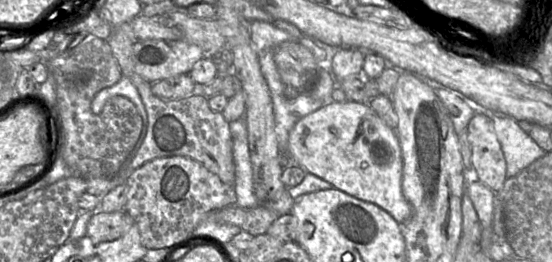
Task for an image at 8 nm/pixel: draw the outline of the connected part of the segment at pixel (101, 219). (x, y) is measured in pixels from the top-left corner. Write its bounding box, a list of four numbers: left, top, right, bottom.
[86,211,133,243]

